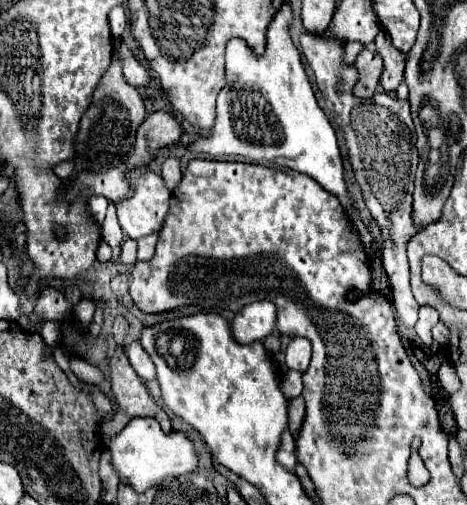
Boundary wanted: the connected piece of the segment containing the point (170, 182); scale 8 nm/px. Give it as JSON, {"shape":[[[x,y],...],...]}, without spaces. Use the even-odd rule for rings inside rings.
{"shape":[[[169,155],[165,161],[163,161],[163,181],[167,183],[167,187],[175,187],[179,185],[183,176],[181,169],[181,157],[179,155]]]}

